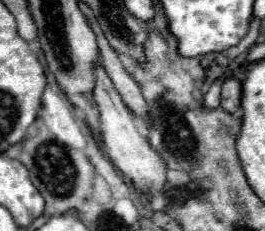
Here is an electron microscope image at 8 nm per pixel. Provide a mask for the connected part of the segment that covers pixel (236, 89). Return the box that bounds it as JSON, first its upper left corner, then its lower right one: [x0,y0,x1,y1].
[220,79,240,113]

